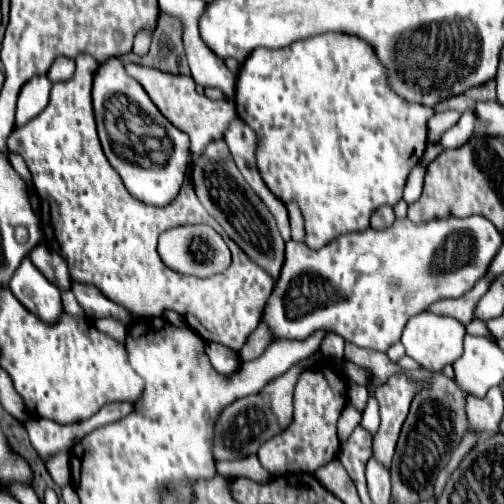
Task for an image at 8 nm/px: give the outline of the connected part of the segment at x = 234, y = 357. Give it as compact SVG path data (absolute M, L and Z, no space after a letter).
M210 342L206 346L208 350L208 358L212 362L212 366L218 370L218 372L224 372L224 374L232 374L238 370L240 366L240 356L236 350L224 346L224 344L216 344L216 342Z

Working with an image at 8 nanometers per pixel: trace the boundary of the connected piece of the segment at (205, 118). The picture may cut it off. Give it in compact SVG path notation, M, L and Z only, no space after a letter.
M140 64L125 65L127 74L132 78L136 78L142 88L148 92L148 96L152 98L154 104L158 104L160 112L182 132L186 132L190 136L190 152L194 154L194 158L200 158L200 154L204 152L204 148L212 142L212 140L222 140L224 132L228 130L230 122L238 118L236 114L236 104L230 100L210 100L204 94L196 92L196 84L194 78L188 74L170 74L170 72L160 72L156 68L146 68Z

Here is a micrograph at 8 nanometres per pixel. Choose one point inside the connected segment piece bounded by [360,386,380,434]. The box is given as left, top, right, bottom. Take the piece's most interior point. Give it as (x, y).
(370, 420)

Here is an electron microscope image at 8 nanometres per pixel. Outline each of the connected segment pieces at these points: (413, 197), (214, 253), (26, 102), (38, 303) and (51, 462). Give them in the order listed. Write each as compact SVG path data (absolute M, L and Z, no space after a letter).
M420 162L412 168L410 176L408 176L408 182L406 182L406 188L404 188L404 200L408 204L416 202L420 198L420 192L422 192L422 180L424 180L424 172L426 172L426 166Z
M186 224L186 226L178 226L172 230L166 230L160 236L158 242L158 252L162 262L180 272L180 274L188 274L188 276L196 276L196 278L210 278L214 274L220 274L228 268L230 264L230 252L228 246L222 244L222 238L216 238L218 234L204 224Z
M36 76L22 86L18 94L18 106L16 106L16 126L26 124L28 118L40 114L46 108L50 88L52 82L46 76Z
M24 258L10 280L12 294L44 324L56 324L64 314L60 290L34 268L30 258Z
M56 454L52 458L44 460L46 468L50 470L54 482L64 488L66 484L70 484L70 468L68 468L68 454Z

